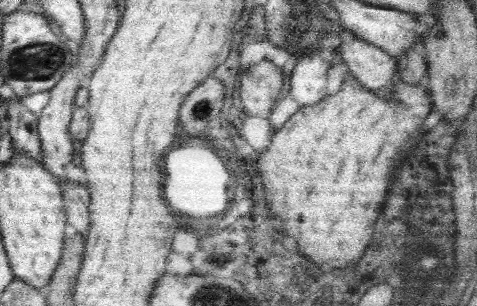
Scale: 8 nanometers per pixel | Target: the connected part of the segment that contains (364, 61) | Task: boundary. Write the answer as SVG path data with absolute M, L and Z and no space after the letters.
M356 36L339 43L339 58L349 74L366 91L380 99L392 99L391 79L396 73L396 62L385 51Z

